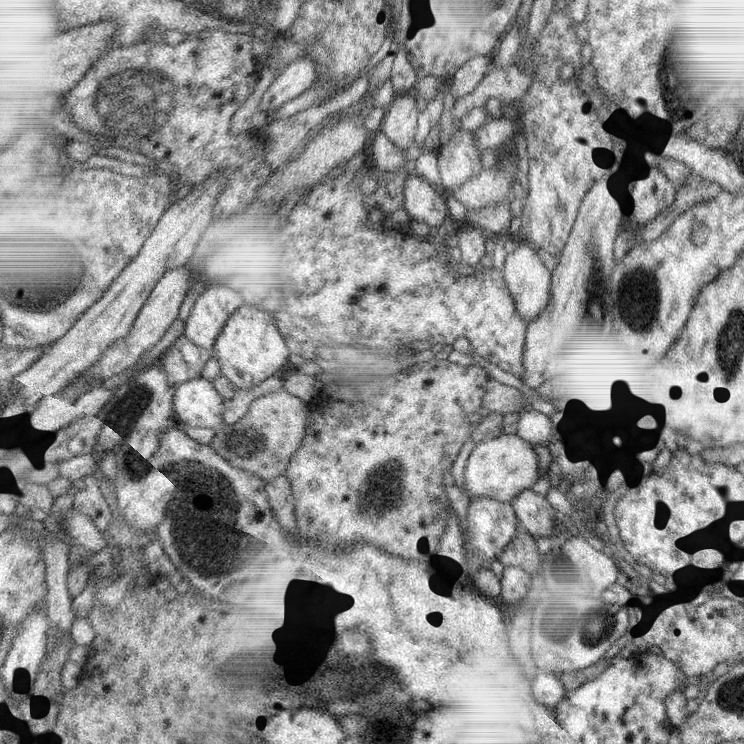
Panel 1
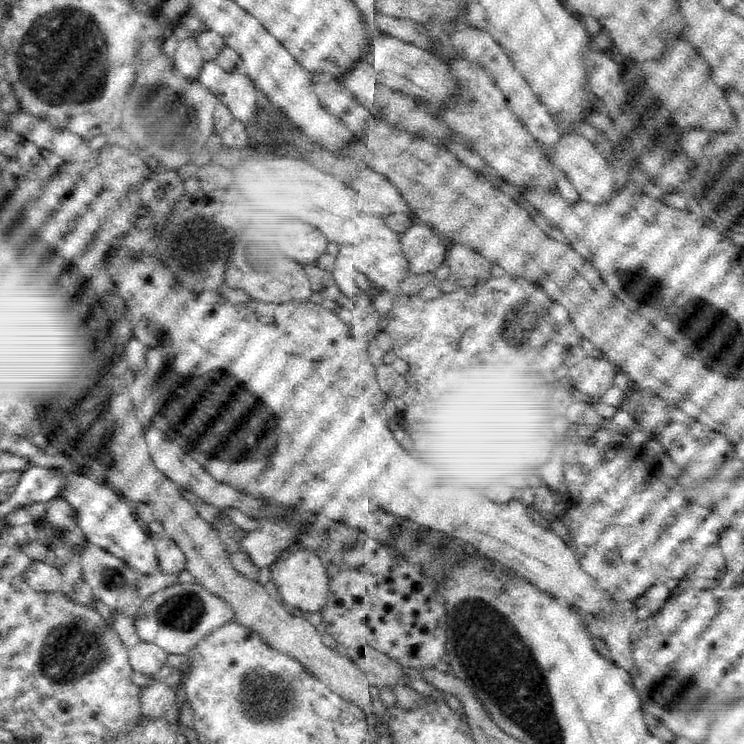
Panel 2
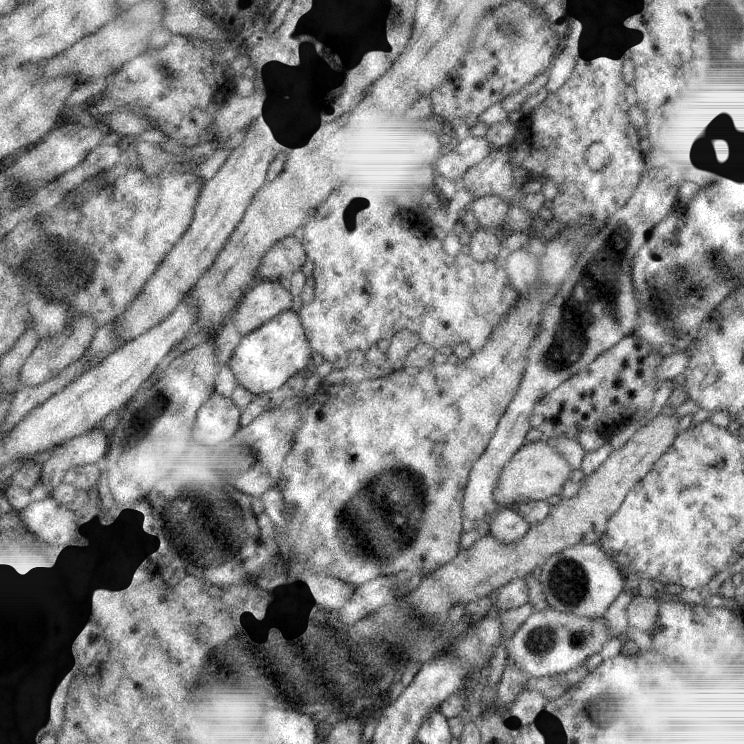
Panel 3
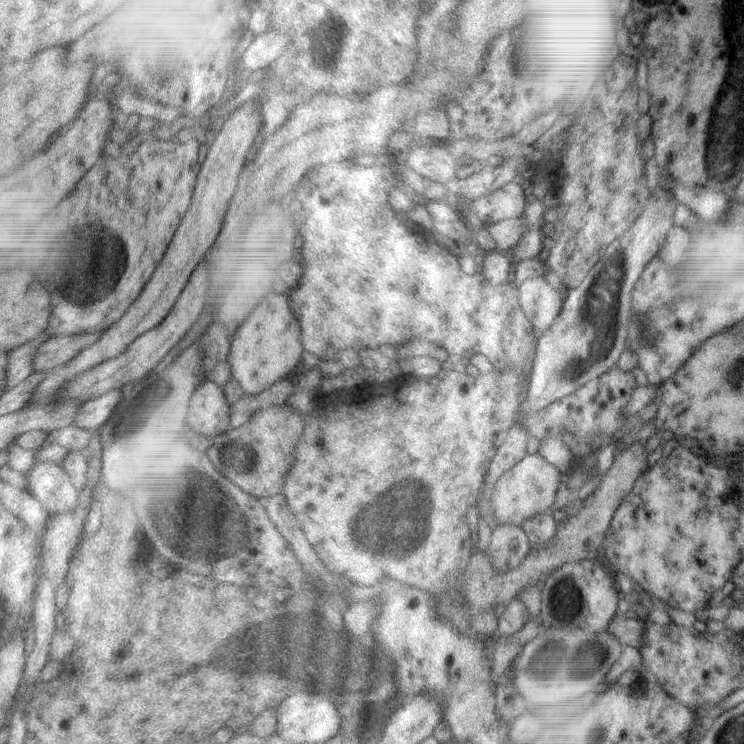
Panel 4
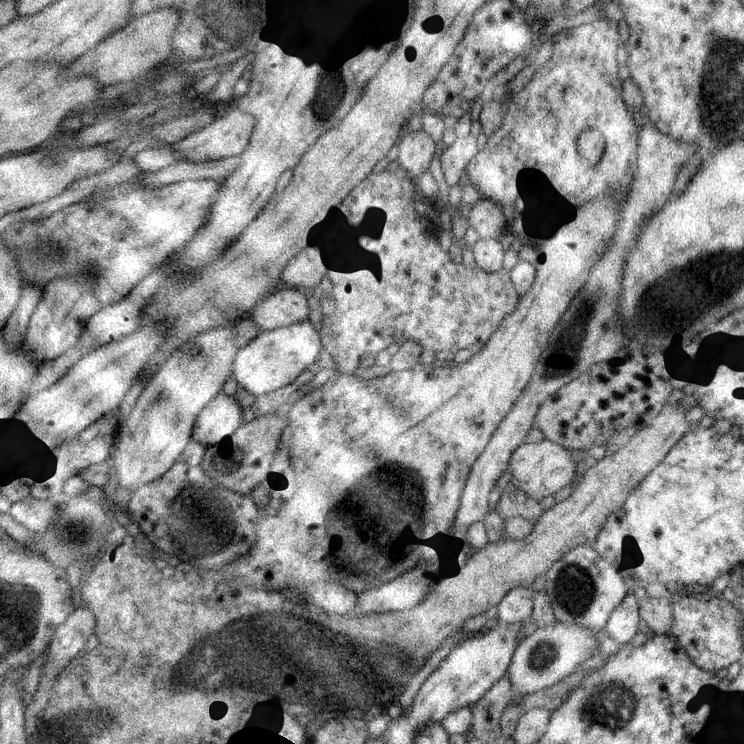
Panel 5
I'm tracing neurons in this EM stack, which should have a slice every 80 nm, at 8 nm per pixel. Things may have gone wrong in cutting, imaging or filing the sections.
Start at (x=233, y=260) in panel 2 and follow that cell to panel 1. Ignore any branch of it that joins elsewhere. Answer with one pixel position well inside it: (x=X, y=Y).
(x=259, y=446)

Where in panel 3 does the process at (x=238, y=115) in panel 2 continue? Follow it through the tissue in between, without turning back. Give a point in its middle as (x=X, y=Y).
(x=90, y=449)

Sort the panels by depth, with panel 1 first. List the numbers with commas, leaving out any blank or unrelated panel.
1, 4, 3, 5, 2

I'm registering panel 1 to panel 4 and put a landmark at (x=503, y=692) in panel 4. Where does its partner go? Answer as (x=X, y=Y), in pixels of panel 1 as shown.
(x=515, y=659)

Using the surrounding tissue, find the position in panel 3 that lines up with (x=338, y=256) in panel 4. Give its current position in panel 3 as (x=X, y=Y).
(x=346, y=267)

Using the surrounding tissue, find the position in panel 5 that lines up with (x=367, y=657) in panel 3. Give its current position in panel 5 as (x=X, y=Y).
(x=364, y=665)

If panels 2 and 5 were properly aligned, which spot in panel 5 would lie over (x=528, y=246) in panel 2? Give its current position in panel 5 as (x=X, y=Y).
(x=296, y=211)

